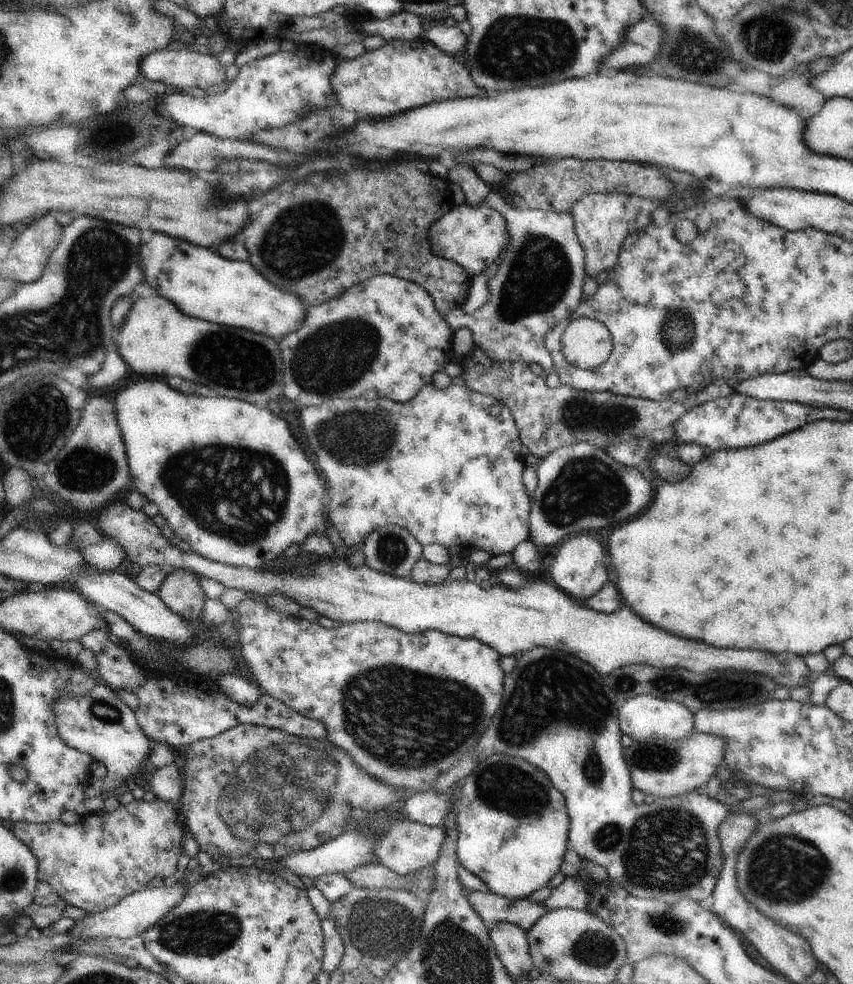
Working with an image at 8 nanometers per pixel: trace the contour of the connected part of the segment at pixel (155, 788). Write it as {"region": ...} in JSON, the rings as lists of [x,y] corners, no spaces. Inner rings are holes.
{"region":[[[174,762],[156,769],[151,774],[150,790],[157,799],[180,806],[183,794],[183,779]]]}

